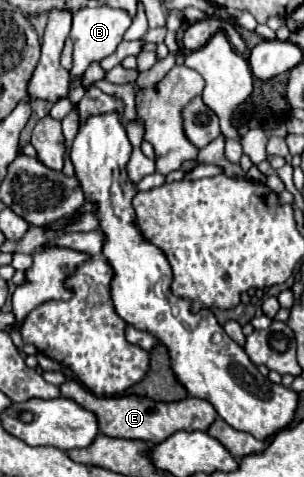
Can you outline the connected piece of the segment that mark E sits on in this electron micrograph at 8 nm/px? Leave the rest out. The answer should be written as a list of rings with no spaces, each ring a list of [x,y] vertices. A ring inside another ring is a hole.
[[[66,381],[60,385],[62,397],[80,403],[84,409],[92,411],[100,419],[100,431],[108,437],[122,437],[122,439],[140,439],[152,445],[166,441],[176,431],[208,431],[208,427],[216,421],[218,413],[206,399],[188,397],[176,403],[160,403],[148,397],[138,395],[124,395],[124,397],[98,397],[90,393],[78,381]]]

